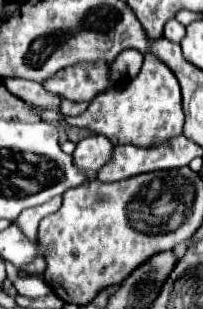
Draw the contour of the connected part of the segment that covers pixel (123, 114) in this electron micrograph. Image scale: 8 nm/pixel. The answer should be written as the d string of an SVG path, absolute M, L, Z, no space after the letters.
M145 55L143 67L135 79L131 79L123 89L111 89L95 97L85 113L77 117L63 115L65 123L85 127L91 133L105 135L113 145L139 145L151 147L161 143L163 139L175 137L183 133L183 109L181 109L181 89L173 71L155 55Z

